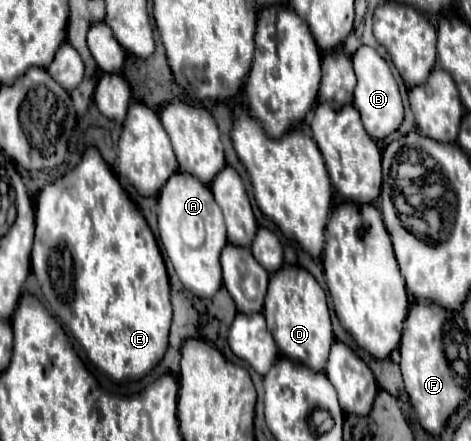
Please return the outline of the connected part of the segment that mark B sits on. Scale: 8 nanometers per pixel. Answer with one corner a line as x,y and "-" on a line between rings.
362,45
352,55
352,63
354,63
356,77
358,77
358,83
354,89
354,107
360,111
362,123
364,123
364,129
368,131
368,135
374,139
384,139
386,135
396,131
404,119
404,105
402,105
398,83
392,75
388,61
376,49
372,49
368,45

